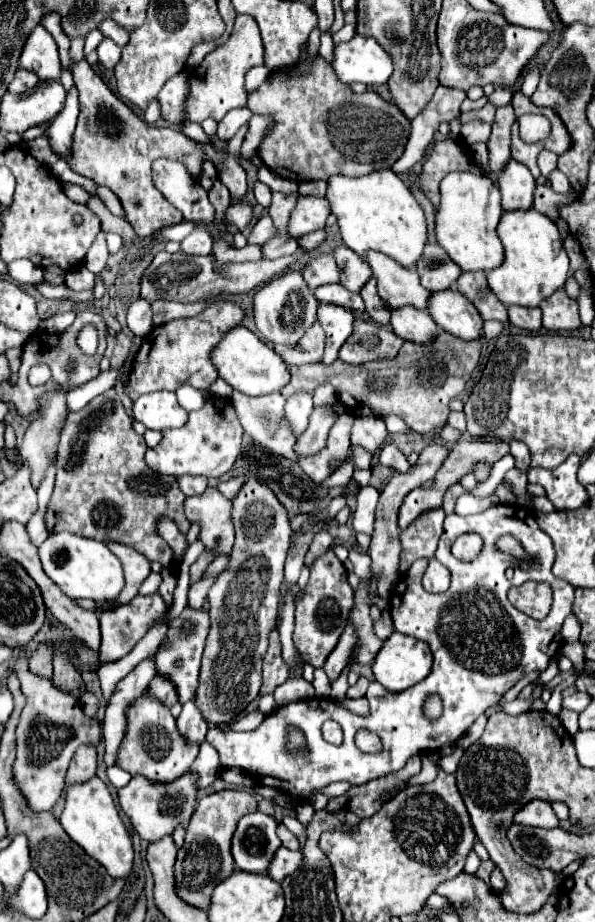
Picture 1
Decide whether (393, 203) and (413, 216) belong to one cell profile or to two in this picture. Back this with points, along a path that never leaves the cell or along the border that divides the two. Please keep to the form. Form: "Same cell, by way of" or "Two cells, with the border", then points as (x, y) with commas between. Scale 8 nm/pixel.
Same cell, by way of (402, 212)

